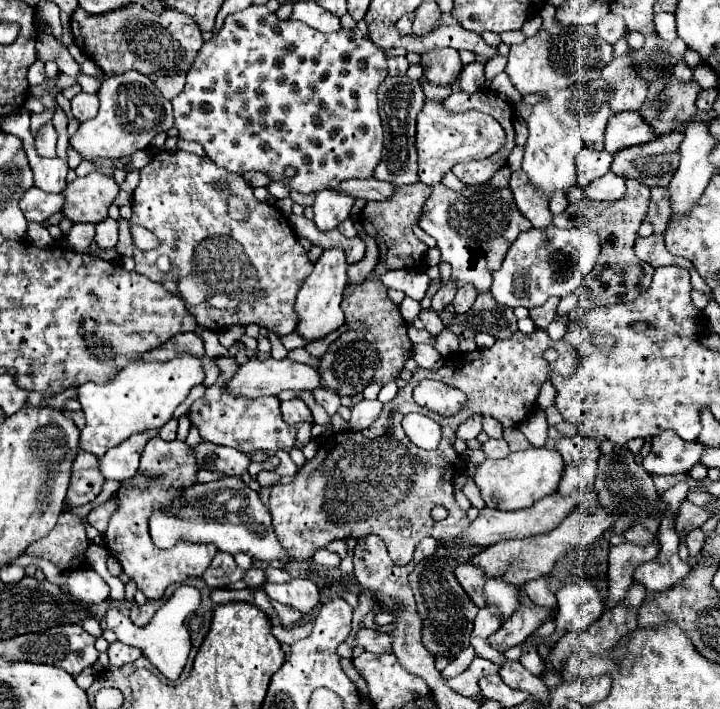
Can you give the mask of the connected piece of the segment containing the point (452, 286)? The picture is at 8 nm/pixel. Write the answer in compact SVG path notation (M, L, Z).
M449 279L447 283L443 283L443 285L437 289L437 293L433 295L433 299L431 299L433 309L435 309L435 311L441 311L447 303L451 303L453 297L455 297L455 291L457 291L457 281L455 281L455 279Z

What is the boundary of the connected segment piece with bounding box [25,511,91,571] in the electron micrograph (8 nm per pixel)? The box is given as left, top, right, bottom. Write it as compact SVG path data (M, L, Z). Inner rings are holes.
M63 511L59 515L57 525L43 539L31 543L25 549L25 555L47 559L57 567L61 567L63 571L69 571L87 565L85 551L89 543L91 541L85 535L81 519L77 515Z

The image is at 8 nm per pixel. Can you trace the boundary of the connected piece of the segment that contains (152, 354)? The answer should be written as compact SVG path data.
M193 331L191 333L179 333L179 335L171 337L167 343L151 349L147 355L143 355L143 359L171 359L171 353L177 355L181 351L189 351L191 355L201 355L203 357L205 355L203 339L197 333L193 333Z

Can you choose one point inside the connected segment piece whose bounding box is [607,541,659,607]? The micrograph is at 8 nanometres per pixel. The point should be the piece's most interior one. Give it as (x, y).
(623, 559)

